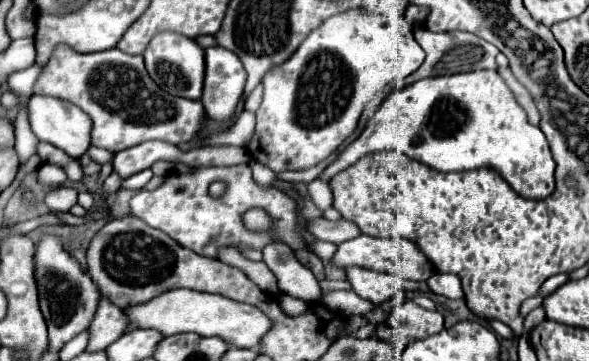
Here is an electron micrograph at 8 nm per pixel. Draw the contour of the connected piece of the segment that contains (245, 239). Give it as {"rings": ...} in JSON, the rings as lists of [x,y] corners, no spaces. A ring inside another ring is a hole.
{"rings":[[[237,164],[237,166],[197,166],[191,172],[179,172],[173,170],[165,176],[165,182],[147,192],[139,190],[131,198],[131,214],[147,222],[151,228],[157,228],[165,232],[167,236],[175,238],[183,248],[193,250],[195,254],[207,256],[207,258],[217,258],[219,248],[231,246],[231,248],[253,248],[253,250],[263,250],[265,244],[269,244],[271,236],[275,240],[283,240],[289,244],[293,250],[303,250],[307,248],[307,242],[301,234],[301,226],[297,220],[297,202],[287,196],[285,192],[277,188],[261,188],[255,184],[251,178],[251,166],[249,164]],[[213,180],[223,180],[227,184],[227,192],[221,200],[215,200],[209,196],[207,188]],[[249,208],[263,208],[269,212],[273,218],[275,230],[271,234],[257,234],[249,232],[243,226],[241,214],[245,214]]]}

